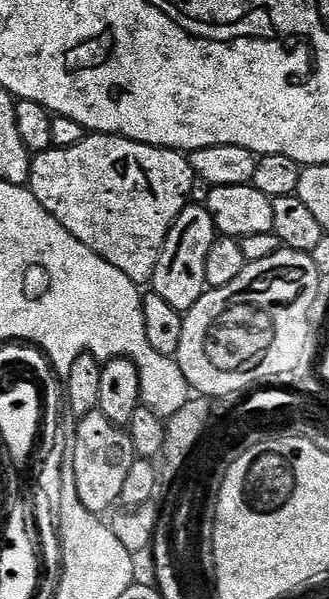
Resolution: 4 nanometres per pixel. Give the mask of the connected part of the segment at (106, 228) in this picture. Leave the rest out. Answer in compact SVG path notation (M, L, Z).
M91 132L69 148L56 146L34 155L29 189L41 208L53 215L69 233L77 236L85 248L97 252L97 256L113 264L113 268L121 268L129 280L143 288L155 275L157 260L177 216L189 205L190 185L195 176L190 161L180 151L134 142L118 134Z

